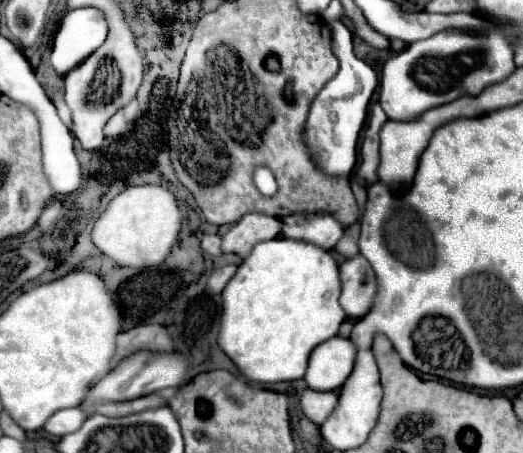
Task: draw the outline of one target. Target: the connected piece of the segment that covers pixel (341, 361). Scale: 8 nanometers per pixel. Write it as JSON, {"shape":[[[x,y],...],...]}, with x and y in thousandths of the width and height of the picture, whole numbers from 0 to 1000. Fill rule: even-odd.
{"shape":[[[639,742],[616,755],[616,764],[593,781],[581,843],[597,861],[646,861],[673,821],[677,781],[681,768],[665,746]]]}

